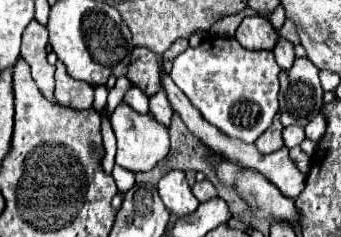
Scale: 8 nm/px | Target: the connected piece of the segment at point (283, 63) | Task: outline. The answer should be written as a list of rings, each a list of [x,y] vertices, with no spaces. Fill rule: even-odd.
[[[280,37],[280,41],[278,41],[278,45],[274,47],[274,55],[276,55],[276,61],[278,61],[278,65],[280,65],[282,69],[290,69],[292,63],[294,63],[294,59],[296,59],[296,55],[294,55],[294,45],[292,45],[290,41],[282,39],[282,37]]]

